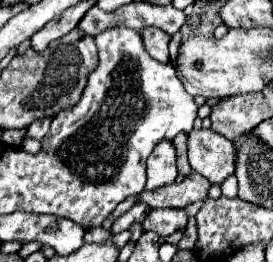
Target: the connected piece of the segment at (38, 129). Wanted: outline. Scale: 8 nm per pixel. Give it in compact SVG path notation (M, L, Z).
M36 120L28 126L26 130L26 136L28 138L34 138L34 140L42 140L46 134L48 134L48 128L50 128L50 120Z

